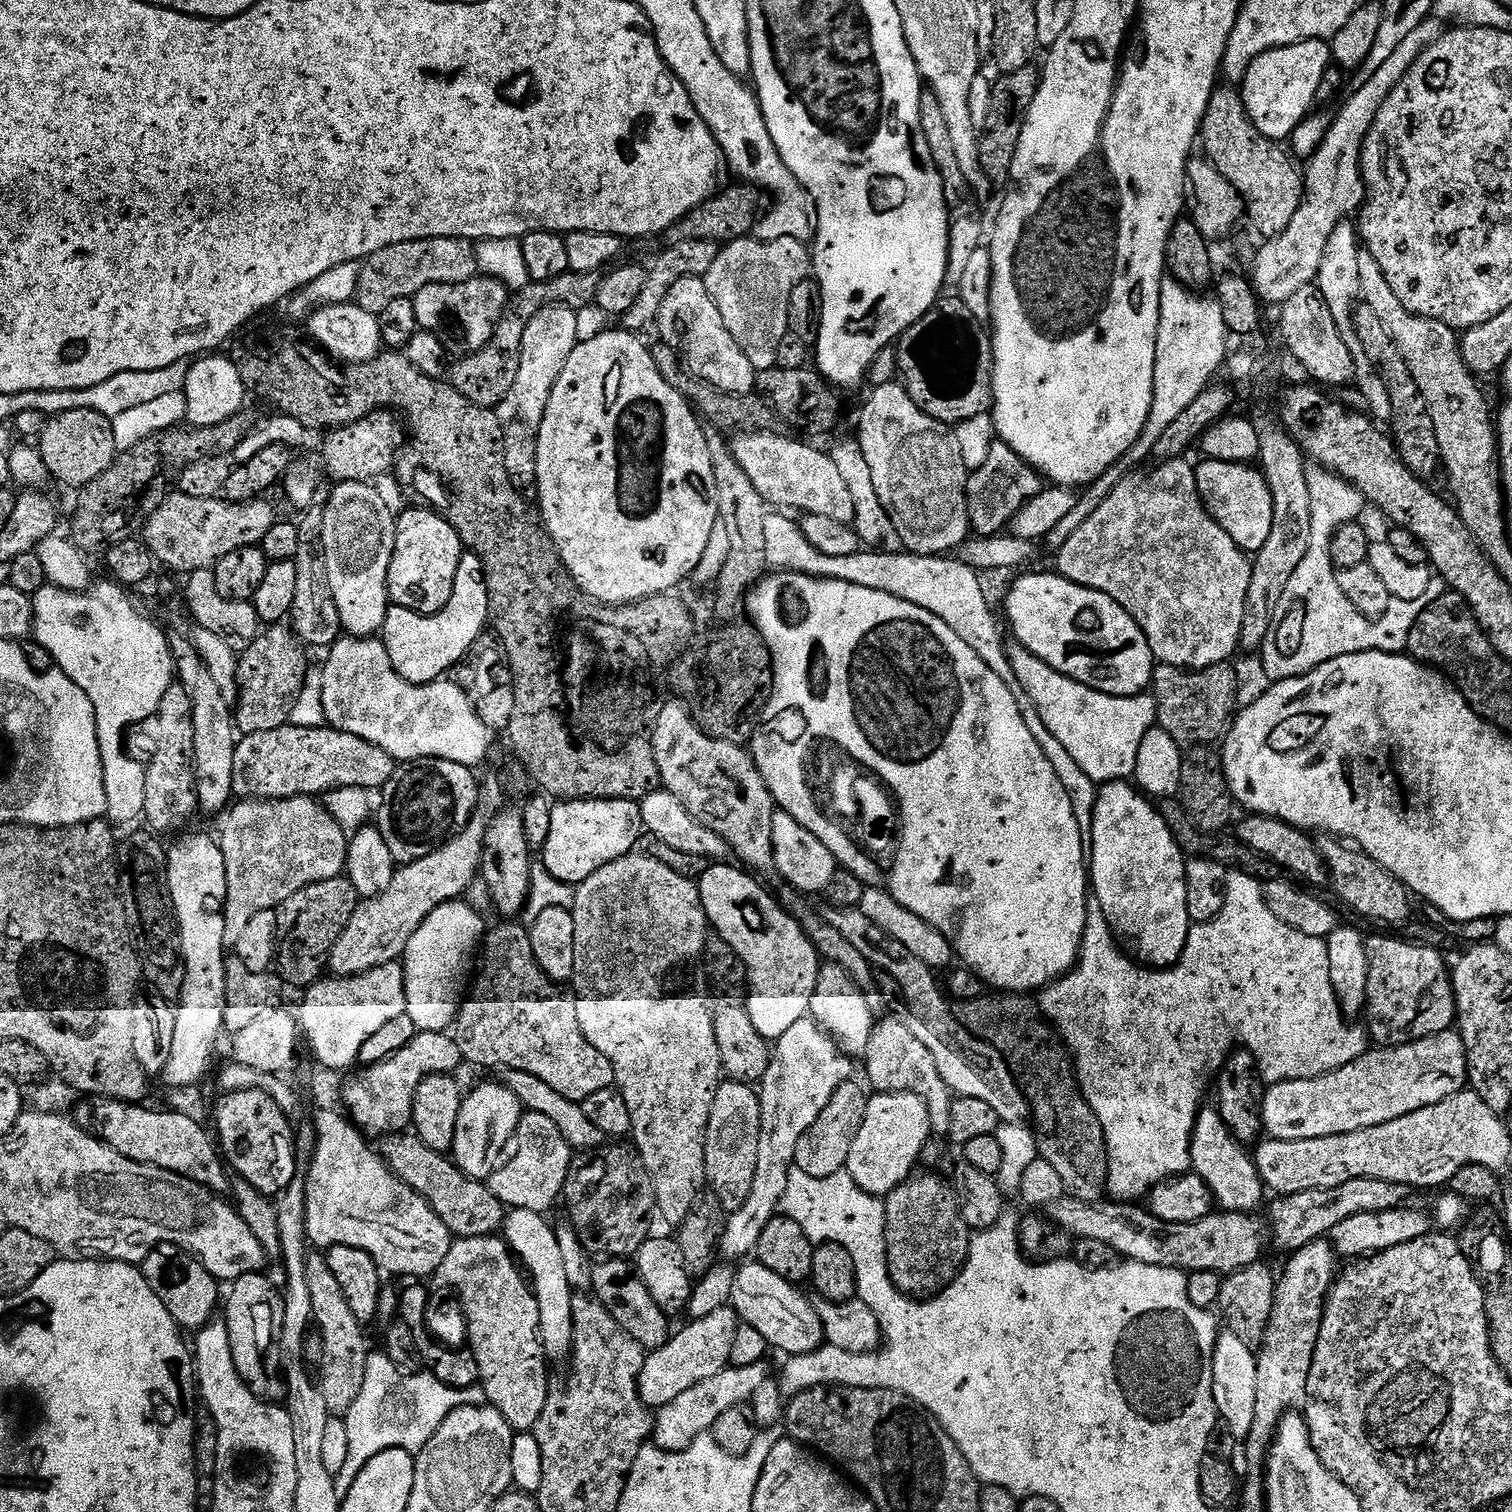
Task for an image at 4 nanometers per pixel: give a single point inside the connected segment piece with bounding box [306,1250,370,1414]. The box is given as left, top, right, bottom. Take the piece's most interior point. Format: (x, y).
(343, 1368)

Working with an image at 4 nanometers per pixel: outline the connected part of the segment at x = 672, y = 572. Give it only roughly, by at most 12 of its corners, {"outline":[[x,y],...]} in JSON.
{"outline":[[639,335],[581,339],[536,433],[580,591],[676,590],[720,518]]}

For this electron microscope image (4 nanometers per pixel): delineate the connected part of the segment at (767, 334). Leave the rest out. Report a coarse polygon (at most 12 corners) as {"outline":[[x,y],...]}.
{"outline":[[794,238],[729,240],[702,277],[757,373],[776,367],[790,294]]}

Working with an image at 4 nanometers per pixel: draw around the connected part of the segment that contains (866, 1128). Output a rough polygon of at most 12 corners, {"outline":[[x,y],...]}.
{"outline":[[873,1095],[847,1172],[887,1197],[933,1135],[926,1102]]}

